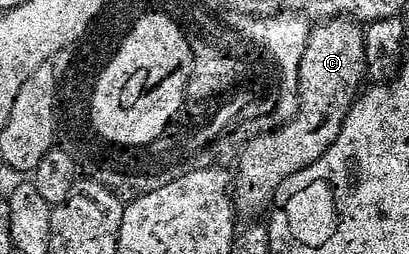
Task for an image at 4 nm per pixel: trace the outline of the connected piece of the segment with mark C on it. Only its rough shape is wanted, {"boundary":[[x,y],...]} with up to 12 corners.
{"boundary":[[352,18],[314,23],[298,62],[297,113],[250,135],[233,211],[257,218],[287,177],[318,160],[321,128],[366,71]]}

